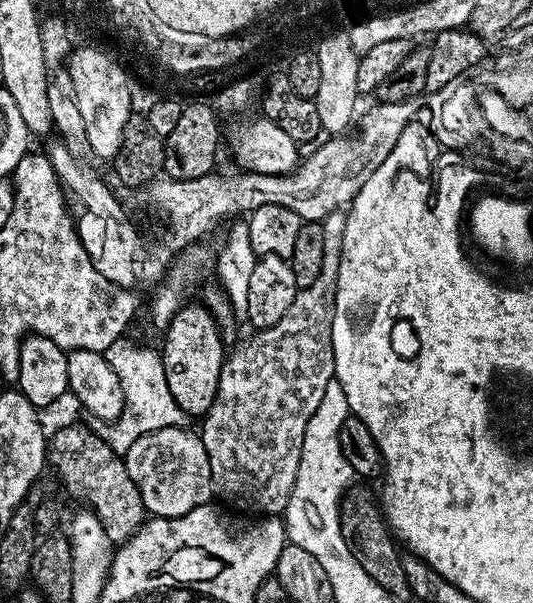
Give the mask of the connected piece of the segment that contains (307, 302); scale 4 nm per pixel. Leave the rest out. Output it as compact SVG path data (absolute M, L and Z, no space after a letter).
M343 209L324 217L325 250L317 281L299 288L293 305L277 325L251 333L255 335L224 358L217 397L202 416L201 438L209 457L214 494L220 495L224 504L240 507L235 508L240 512L279 517L287 510L309 417L317 413L325 389L335 379L333 313L346 224L347 211Z

